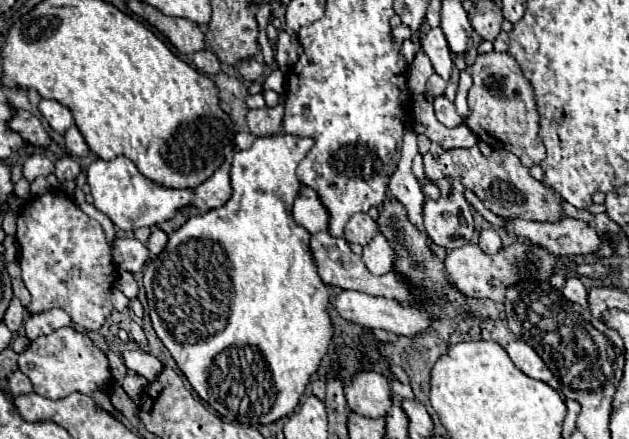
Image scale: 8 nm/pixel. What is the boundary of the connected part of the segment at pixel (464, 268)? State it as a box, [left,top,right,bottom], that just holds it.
[444,243,560,303]

